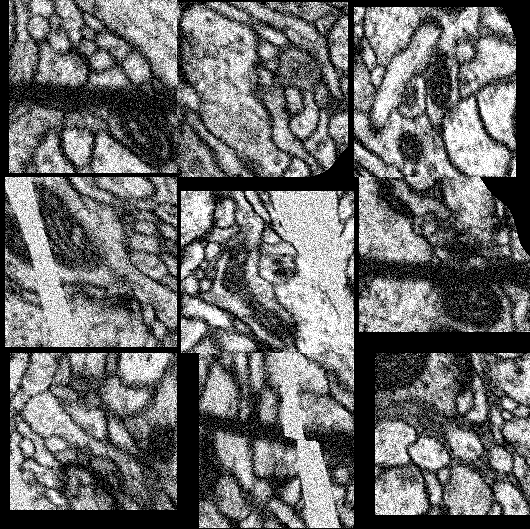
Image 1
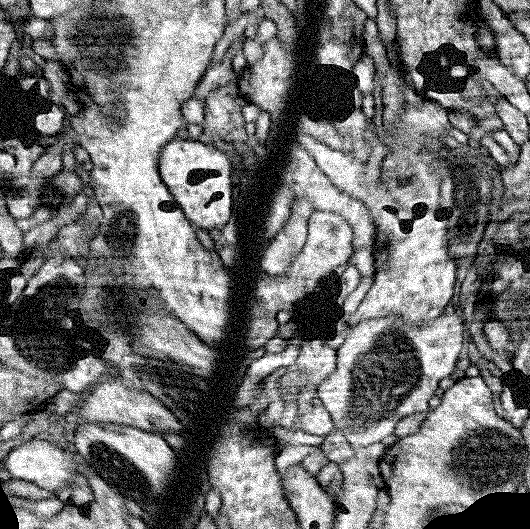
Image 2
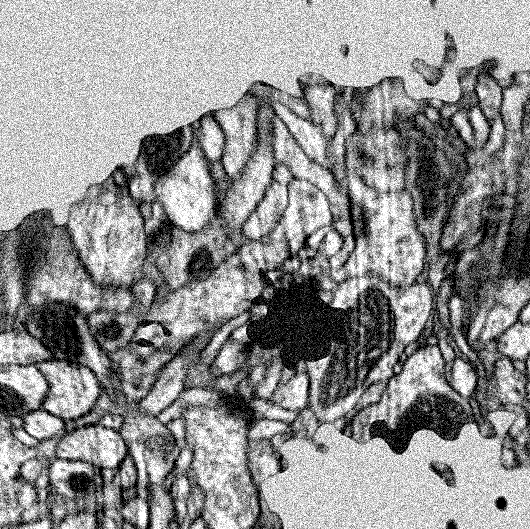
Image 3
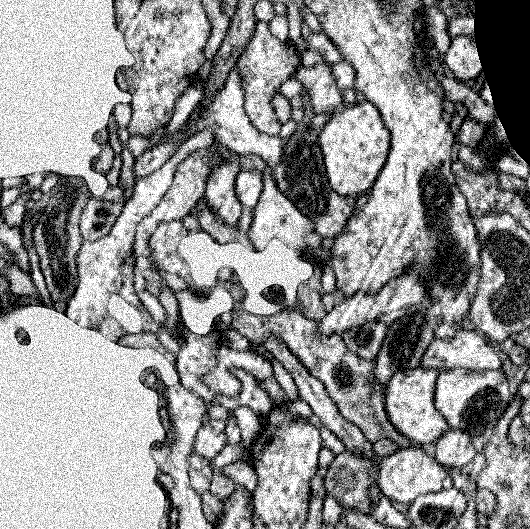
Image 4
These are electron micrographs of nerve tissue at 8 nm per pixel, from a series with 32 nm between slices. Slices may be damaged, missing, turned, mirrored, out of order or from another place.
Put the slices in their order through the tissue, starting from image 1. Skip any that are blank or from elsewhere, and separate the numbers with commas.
1, 4, 2, 3

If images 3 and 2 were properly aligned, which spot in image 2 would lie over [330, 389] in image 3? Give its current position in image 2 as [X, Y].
[355, 419]

